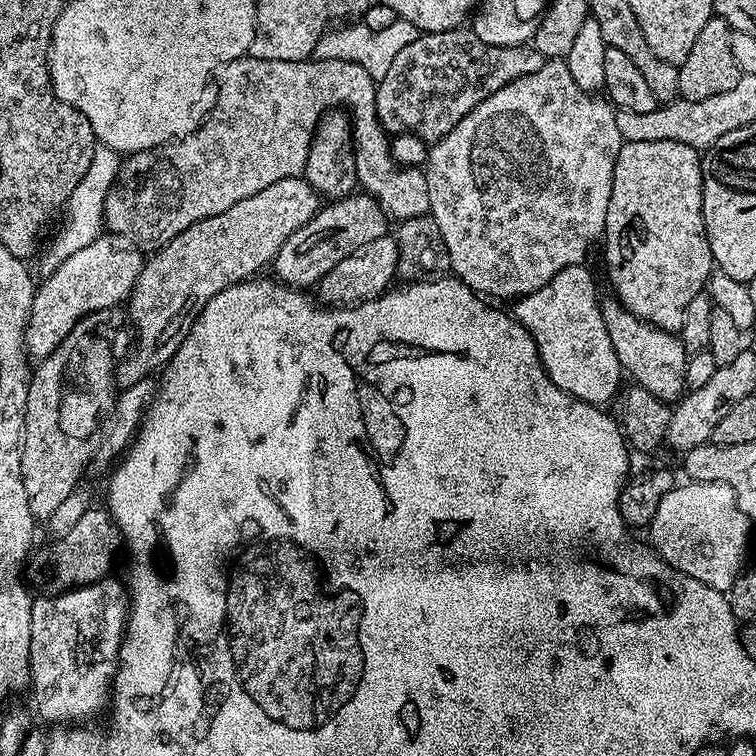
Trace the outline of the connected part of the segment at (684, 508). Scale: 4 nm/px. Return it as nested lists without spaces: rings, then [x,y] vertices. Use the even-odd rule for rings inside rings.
[[[717,480],[684,482],[662,498],[658,514],[654,514],[650,525],[650,544],[671,568],[727,593],[745,567],[744,555],[748,552],[748,535],[752,528],[753,521],[738,506],[730,486]]]

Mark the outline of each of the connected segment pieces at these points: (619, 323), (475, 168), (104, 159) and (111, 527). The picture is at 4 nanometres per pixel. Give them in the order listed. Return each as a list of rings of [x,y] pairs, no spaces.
[[[615,298],[601,299],[600,309],[602,322],[606,322],[606,330],[610,334],[610,342],[614,342],[614,354],[618,354],[621,369],[627,375],[629,372],[639,387],[650,390],[654,398],[669,402],[679,401],[688,388],[686,366],[690,355],[679,335],[638,318]]]
[[[560,58],[549,59],[537,73],[526,74],[524,77],[518,78],[516,81],[510,82],[506,86],[502,86],[494,94],[490,94],[482,102],[479,102],[473,109],[445,137],[442,137],[436,143],[428,148],[428,164],[426,163],[426,171],[428,173],[428,185],[430,186],[430,206],[428,212],[432,216],[434,222],[438,224],[441,231],[442,242],[444,243],[444,251],[449,254],[449,262],[451,271],[457,280],[462,281],[467,288],[472,289],[477,294],[488,296],[512,296],[511,298],[519,298],[521,296],[529,296],[534,294],[534,290],[542,290],[542,286],[546,286],[550,282],[550,278],[554,278],[554,274],[558,274],[562,270],[566,270],[575,264],[584,264],[587,261],[588,251],[592,247],[601,243],[604,227],[606,226],[606,210],[610,210],[610,198],[612,197],[612,187],[614,186],[614,162],[618,162],[618,150],[626,141],[622,138],[622,134],[618,134],[618,122],[616,121],[617,109],[603,95],[584,92],[578,86],[578,82],[574,82],[574,74],[570,74],[567,63]]]
[[[97,143],[93,157],[90,158],[90,168],[86,170],[86,174],[82,174],[82,182],[78,182],[78,186],[74,186],[74,190],[68,196],[68,213],[64,216],[64,225],[49,246],[48,253],[40,260],[41,273],[53,272],[59,264],[66,262],[66,258],[70,258],[70,254],[82,250],[82,246],[90,246],[101,236],[104,228],[104,199],[116,182],[121,162],[121,157],[113,148]]]
[[[89,506],[70,526],[70,530],[59,533],[44,549],[33,551],[26,564],[26,576],[31,587],[48,594],[67,592],[69,588],[81,588],[105,579],[112,568],[112,559],[122,552],[120,527],[114,523],[107,507]]]

